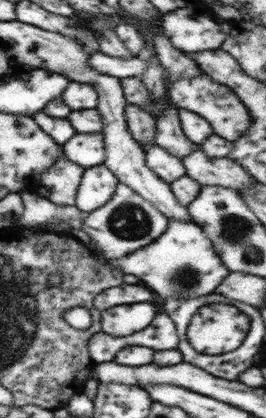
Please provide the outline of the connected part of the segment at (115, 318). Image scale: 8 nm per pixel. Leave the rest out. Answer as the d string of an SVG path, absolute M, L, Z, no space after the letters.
M122 304L102 312L102 332L110 336L130 336L144 330L154 316L156 308L152 304Z

